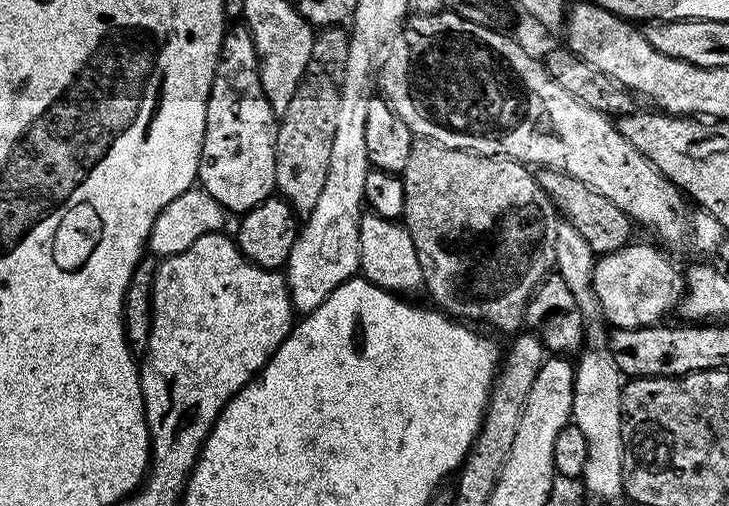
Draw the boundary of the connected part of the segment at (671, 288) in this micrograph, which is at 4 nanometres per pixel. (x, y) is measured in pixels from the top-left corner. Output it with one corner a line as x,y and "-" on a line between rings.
629,242
616,252
601,255
592,266
592,289
596,301
600,303
603,319
609,320
612,328
646,328
650,324
659,324
668,311
679,305
686,287
685,277
652,244

